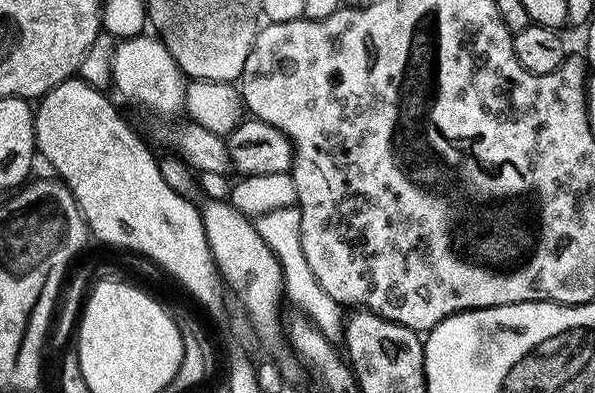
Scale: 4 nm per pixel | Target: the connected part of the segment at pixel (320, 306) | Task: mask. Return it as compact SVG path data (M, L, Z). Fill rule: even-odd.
M297 207L280 208L271 210L267 214L256 217L255 225L259 237L274 252L282 268L282 278L285 280L284 297L297 307L296 311L316 326L328 338L334 342L342 339L345 331L346 313L343 305L335 302L323 286L319 286L307 257L303 255L303 238L301 237L301 211Z

